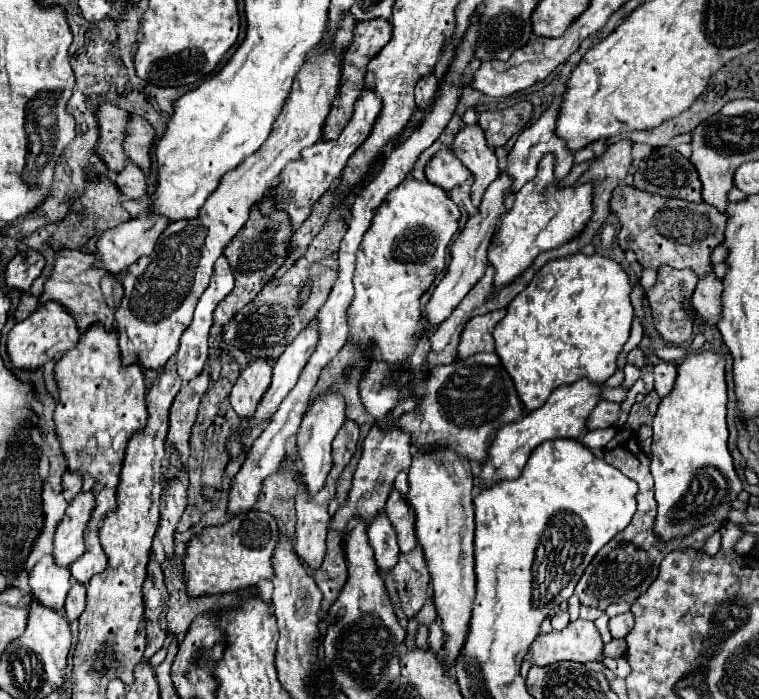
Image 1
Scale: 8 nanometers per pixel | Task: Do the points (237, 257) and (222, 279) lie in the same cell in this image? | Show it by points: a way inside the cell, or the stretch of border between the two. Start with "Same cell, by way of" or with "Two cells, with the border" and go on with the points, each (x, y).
Two cells, with the border (213, 318), (216, 305), (235, 287), (232, 268), (223, 254), (224, 247), (236, 236), (236, 233), (240, 231), (248, 219)

